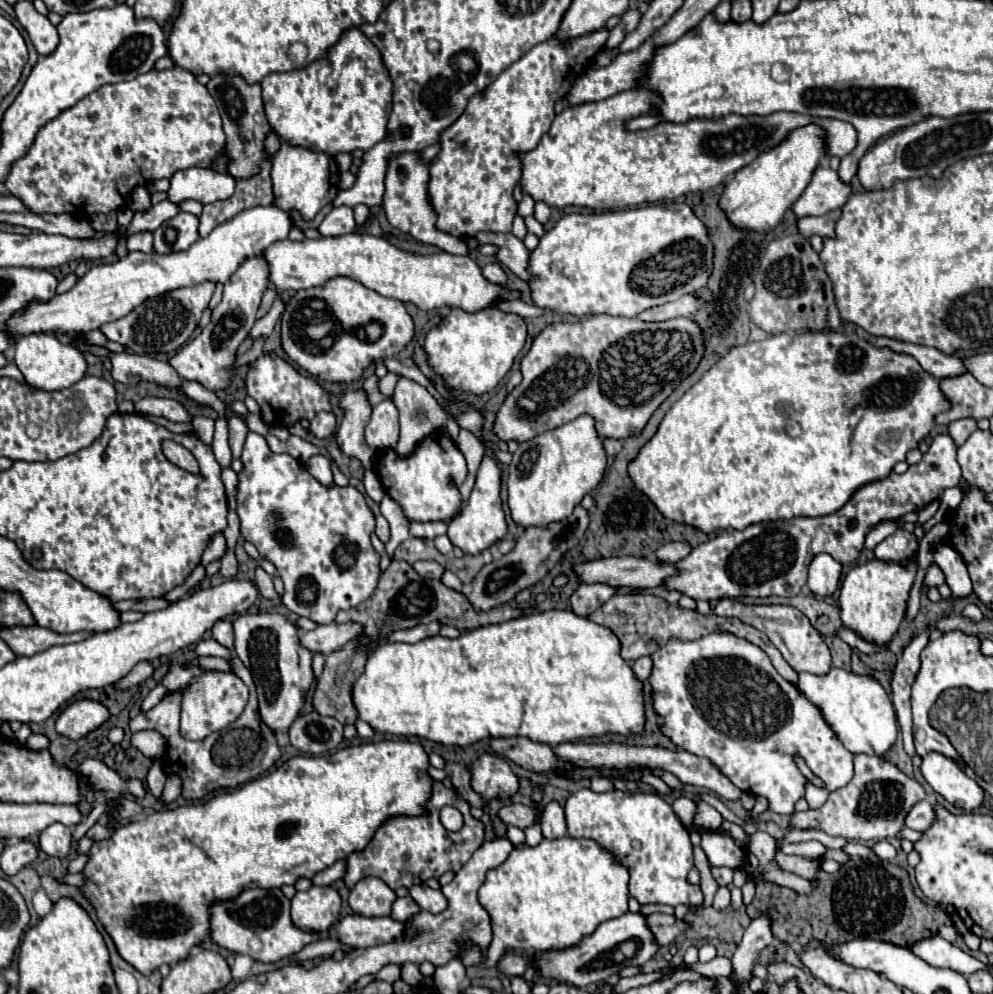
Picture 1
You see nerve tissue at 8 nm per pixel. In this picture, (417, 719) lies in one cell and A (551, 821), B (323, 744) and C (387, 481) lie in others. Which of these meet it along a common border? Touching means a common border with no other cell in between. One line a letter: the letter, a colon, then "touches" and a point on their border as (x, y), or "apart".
A: apart
B: apart
C: apart

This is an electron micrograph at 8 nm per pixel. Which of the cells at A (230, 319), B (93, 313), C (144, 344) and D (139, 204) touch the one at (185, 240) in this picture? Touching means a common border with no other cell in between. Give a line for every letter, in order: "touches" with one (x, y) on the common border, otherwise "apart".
A: apart
B: touches (176, 250)
C: apart
D: apart

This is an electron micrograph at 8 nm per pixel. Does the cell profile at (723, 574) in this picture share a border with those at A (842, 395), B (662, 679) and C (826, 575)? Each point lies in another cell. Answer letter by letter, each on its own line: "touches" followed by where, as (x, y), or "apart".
A: touches (805, 516)
B: apart
C: touches (814, 557)

